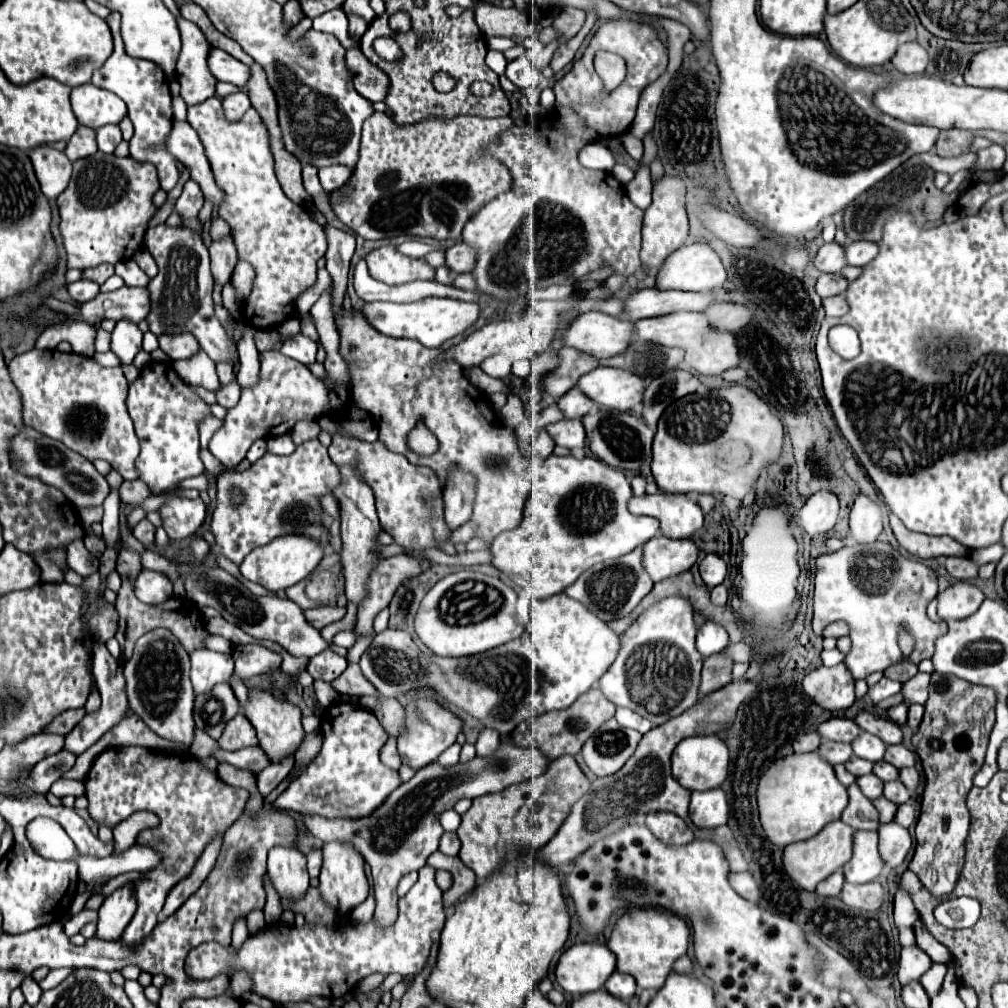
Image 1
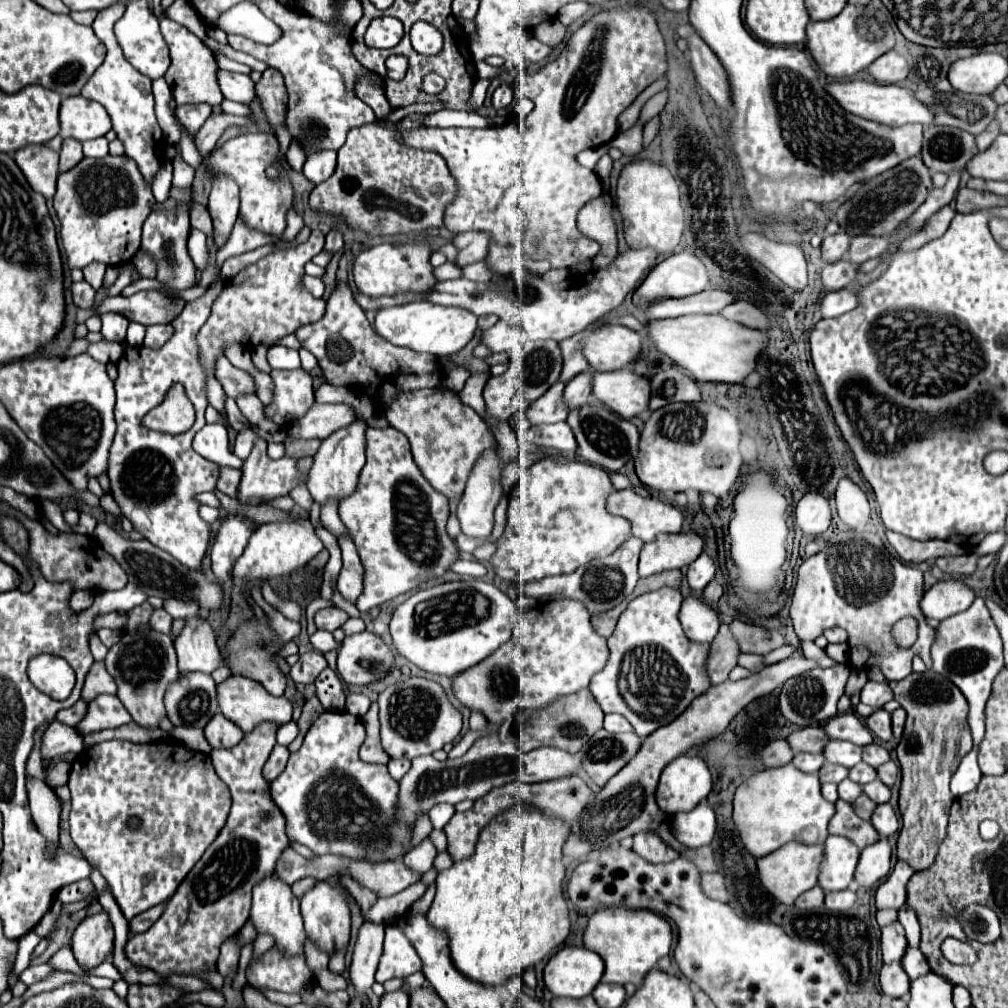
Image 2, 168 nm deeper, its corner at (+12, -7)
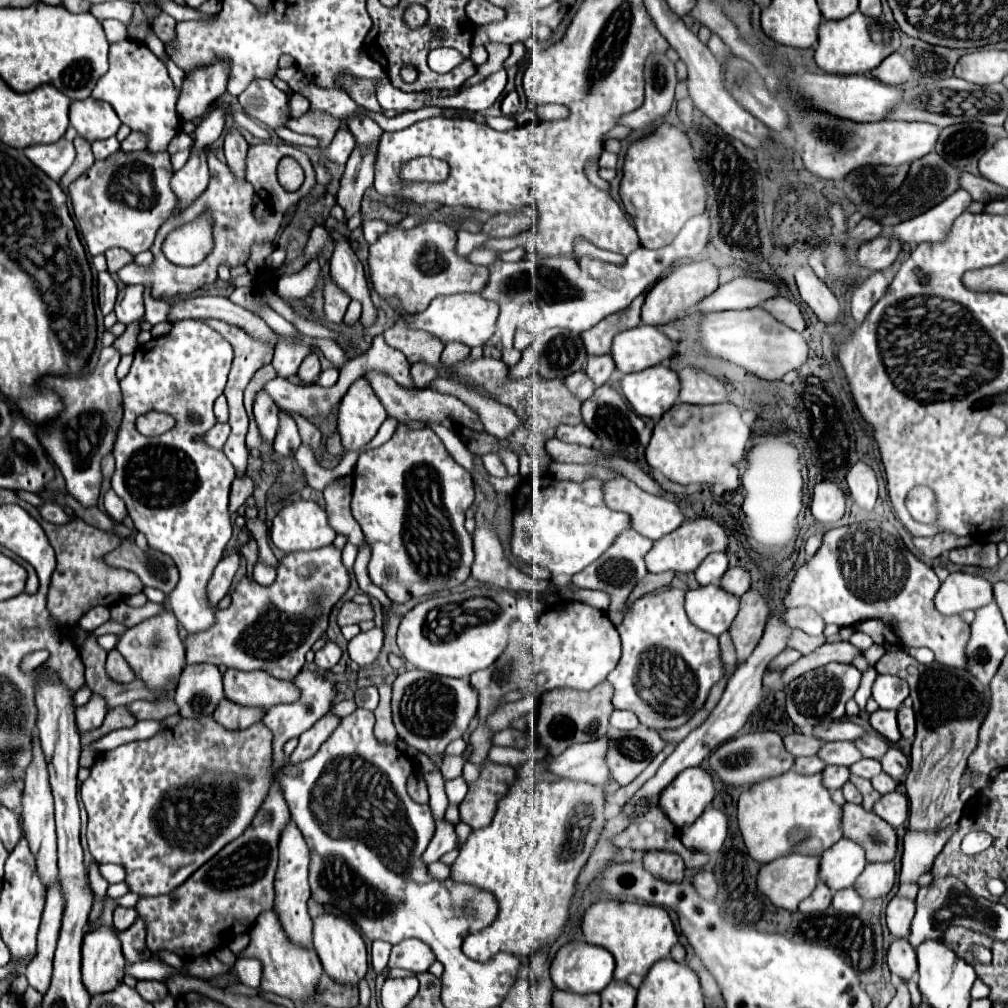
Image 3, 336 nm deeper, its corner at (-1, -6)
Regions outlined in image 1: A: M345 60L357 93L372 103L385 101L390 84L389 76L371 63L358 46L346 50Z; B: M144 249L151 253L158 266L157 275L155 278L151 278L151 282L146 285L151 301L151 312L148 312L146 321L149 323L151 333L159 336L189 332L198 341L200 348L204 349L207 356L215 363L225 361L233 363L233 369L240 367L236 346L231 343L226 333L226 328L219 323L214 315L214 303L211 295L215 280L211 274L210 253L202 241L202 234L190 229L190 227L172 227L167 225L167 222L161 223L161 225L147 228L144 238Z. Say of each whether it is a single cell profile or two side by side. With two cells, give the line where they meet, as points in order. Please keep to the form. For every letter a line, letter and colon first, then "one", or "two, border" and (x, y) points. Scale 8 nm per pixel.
A: one
B: one

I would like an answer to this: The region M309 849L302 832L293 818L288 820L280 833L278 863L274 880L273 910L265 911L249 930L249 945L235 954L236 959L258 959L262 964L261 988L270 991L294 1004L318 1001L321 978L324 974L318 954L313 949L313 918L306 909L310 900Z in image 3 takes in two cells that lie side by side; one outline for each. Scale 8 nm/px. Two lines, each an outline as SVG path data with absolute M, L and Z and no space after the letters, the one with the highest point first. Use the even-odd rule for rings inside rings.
M291 818L280 833L278 863L274 880L273 911L278 916L285 935L298 948L313 948L313 918L310 917L306 909L308 900L310 900L308 866L308 846L306 846L302 832L298 830L296 822Z
M273 910L265 911L254 922L249 930L249 945L241 952L235 954L236 959L258 959L262 964L261 988L270 991L294 1004L309 1003L314 1005L318 1001L321 978L324 974L318 954L313 948L295 946L285 935L280 920Z

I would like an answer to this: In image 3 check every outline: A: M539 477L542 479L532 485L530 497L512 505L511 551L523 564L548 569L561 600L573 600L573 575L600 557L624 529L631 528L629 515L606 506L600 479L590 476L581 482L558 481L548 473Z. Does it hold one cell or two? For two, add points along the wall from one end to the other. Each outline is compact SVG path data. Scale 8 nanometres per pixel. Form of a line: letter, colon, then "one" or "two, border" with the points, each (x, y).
A: one

